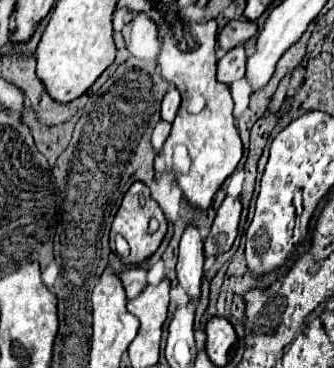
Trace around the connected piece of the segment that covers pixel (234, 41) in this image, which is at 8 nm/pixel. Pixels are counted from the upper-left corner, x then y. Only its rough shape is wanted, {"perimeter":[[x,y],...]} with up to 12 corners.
{"perimeter":[[246,19],[230,21],[218,35],[218,45],[230,51],[258,33]]}

